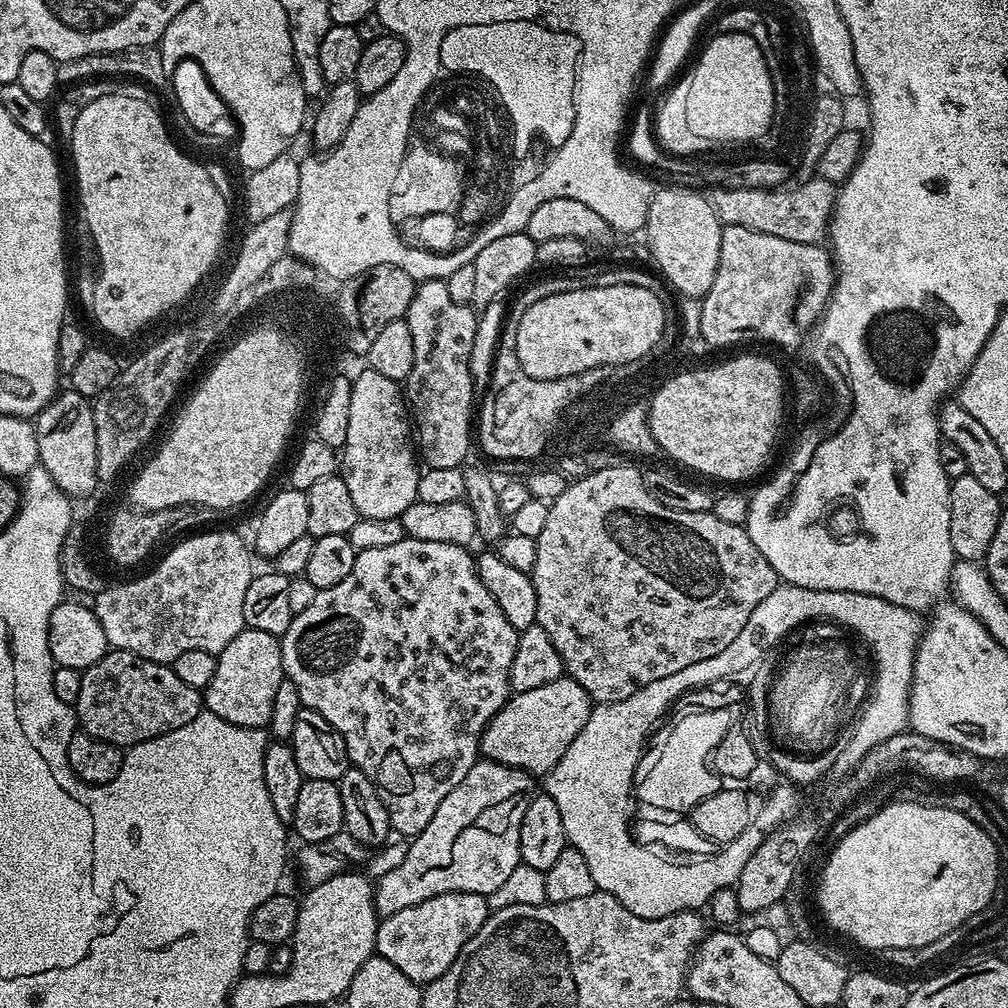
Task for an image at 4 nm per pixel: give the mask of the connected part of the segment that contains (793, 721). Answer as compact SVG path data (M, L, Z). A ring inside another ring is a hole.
M813 622L801 627L786 654L788 664L784 664L784 672L780 672L780 684L776 684L776 692L772 692L772 728L776 728L776 740L788 744L788 748L796 748L796 752L824 752L824 748L836 740L840 724L844 724L844 696L848 696L852 665L858 660L848 649L847 642L836 637L836 632L837 625L827 622Z

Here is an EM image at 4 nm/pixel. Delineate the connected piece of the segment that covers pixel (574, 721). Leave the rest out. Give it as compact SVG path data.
M567 674L559 676L546 686L509 695L508 700L490 718L486 730L480 735L480 756L540 778L551 772L554 766L570 750L570 742L578 738L578 730L586 726L594 707L588 692L578 686Z

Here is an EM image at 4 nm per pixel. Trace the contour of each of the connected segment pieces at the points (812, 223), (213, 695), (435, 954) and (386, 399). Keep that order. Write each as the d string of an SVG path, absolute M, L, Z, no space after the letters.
M819 174L813 180L804 180L797 188L751 188L730 190L713 187L710 192L712 209L716 211L721 225L746 226L762 234L774 234L774 238L786 238L786 242L820 244L829 235L832 211L836 209L837 185L823 180Z
M244 627L238 638L218 653L214 678L203 689L202 704L234 726L264 728L270 722L270 710L274 710L274 694L285 678L279 639L266 630Z
M438 894L434 898L426 898L426 902L418 902L418 906L409 906L406 910L398 910L398 914L383 917L376 925L376 952L394 962L394 966L398 966L406 978L426 986L450 970L462 946L466 946L466 942L470 942L470 938L482 930L482 922L486 922L488 915L487 899L478 894Z
M365 367L354 376L350 394L350 427L342 449L342 475L361 517L398 518L418 494L418 452L410 427L406 396L397 381Z

